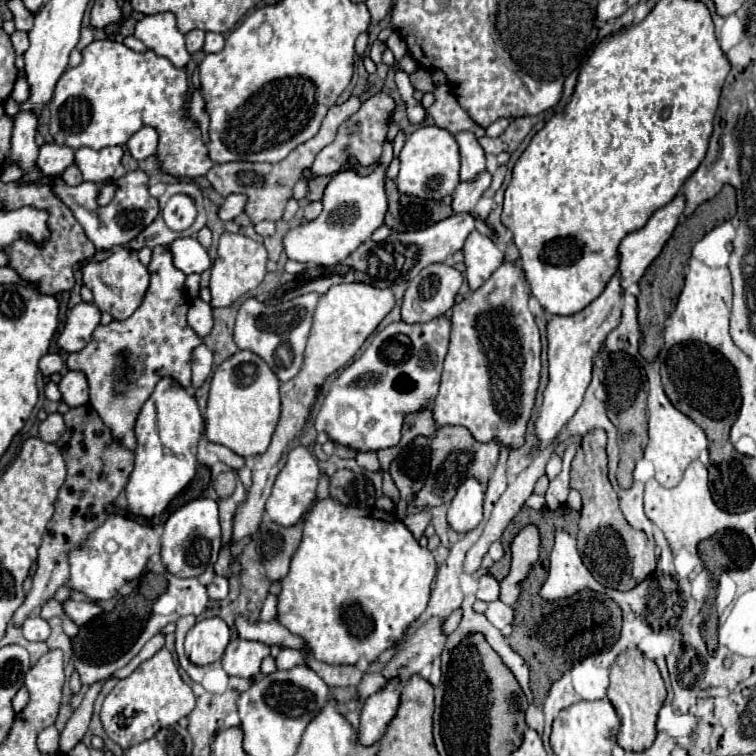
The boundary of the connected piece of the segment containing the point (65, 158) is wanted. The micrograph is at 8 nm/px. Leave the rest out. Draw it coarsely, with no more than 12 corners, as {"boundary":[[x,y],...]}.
{"boundary":[[43,144],[37,166],[47,176],[61,176],[73,164],[73,150]]}

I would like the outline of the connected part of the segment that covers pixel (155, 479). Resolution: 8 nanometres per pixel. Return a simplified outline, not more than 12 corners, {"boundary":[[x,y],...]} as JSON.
{"boundary":[[161,378],[135,426],[129,510],[159,516],[193,480],[203,416]]}

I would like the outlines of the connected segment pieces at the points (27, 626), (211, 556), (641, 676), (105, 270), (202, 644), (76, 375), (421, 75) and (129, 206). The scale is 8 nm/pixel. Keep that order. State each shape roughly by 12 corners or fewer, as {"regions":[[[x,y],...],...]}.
{"regions":[[[27,618],[23,636],[29,642],[47,640],[51,628],[43,618]],[[197,498],[165,522],[161,560],[203,574],[221,548],[217,502]],[[617,656],[607,698],[619,746],[647,750],[667,694],[657,664]],[[119,248],[83,268],[93,302],[125,320],[143,302],[149,272]],[[219,618],[199,620],[185,638],[193,664],[221,660],[229,626]],[[67,370],[59,382],[63,402],[71,408],[89,402],[87,378]],[[421,68],[411,74],[415,90],[435,90],[431,74]],[[143,170],[111,178],[101,184],[69,186],[53,178],[97,250],[125,246],[159,216]]]}

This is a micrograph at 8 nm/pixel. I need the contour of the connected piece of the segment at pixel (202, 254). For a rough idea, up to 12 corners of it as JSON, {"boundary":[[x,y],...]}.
{"boundary":[[179,238],[169,248],[185,274],[211,268],[197,238]]}

